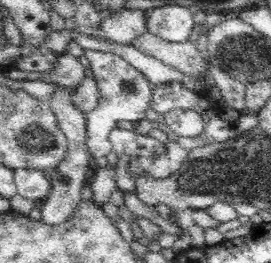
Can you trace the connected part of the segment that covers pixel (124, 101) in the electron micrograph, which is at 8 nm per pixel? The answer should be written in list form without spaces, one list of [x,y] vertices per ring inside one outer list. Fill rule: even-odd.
[[[85,50],[84,54],[89,59],[89,68],[92,69],[94,78],[97,80],[100,95],[97,107],[86,114],[85,120],[87,152],[93,163],[97,158],[106,157],[114,152],[109,133],[115,129],[118,121],[135,123],[146,118],[146,111],[154,89],[151,88],[151,82],[141,71],[135,69],[120,56],[95,50]]]

